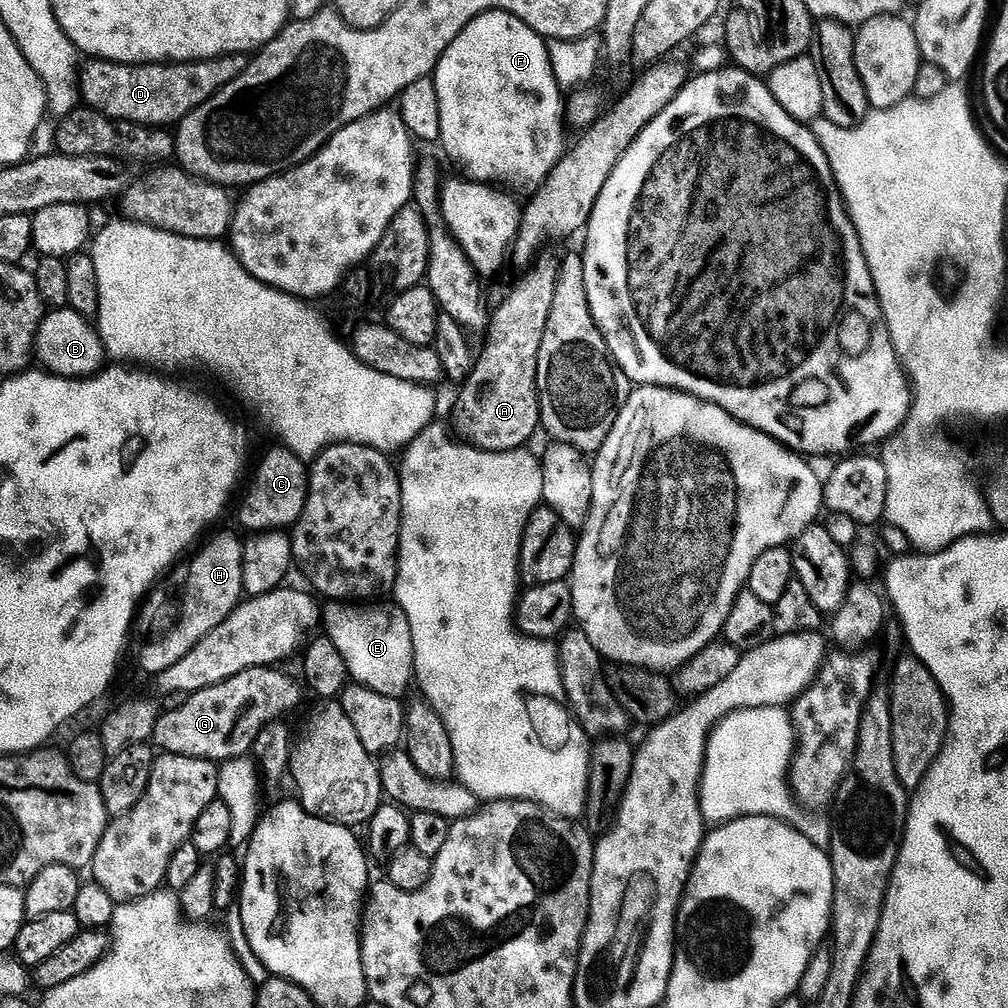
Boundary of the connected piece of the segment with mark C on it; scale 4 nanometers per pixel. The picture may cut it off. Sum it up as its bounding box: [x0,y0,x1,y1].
[240,446,309,534]

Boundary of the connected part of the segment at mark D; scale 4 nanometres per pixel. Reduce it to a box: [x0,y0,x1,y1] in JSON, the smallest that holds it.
[78,55,246,126]

